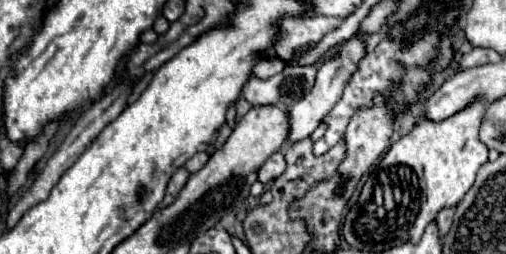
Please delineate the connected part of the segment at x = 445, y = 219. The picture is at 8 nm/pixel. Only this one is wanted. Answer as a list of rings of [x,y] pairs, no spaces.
[[[449,208],[449,210],[441,210],[441,214],[437,214],[437,228],[439,228],[439,236],[443,238],[447,232],[449,232],[449,226],[451,226],[451,218],[453,218],[453,212],[455,208]]]

